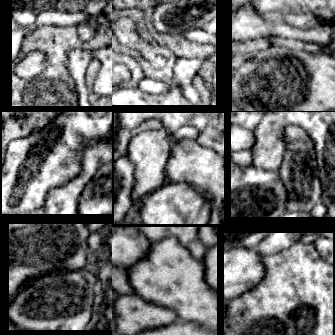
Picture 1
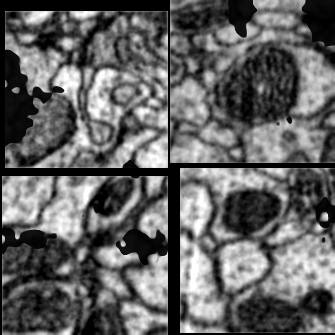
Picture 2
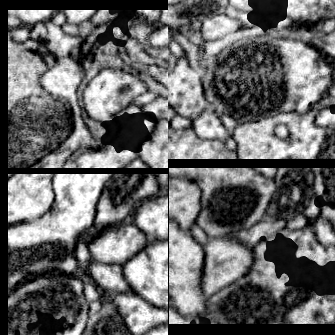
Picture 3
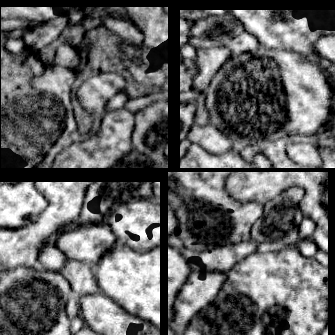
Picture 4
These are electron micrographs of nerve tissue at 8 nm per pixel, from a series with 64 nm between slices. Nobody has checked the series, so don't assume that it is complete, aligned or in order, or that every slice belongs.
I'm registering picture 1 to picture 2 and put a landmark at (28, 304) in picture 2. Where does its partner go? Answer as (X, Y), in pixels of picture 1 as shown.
(42, 295)

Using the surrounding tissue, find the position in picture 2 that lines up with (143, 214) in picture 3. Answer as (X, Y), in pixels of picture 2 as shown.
(137, 219)

